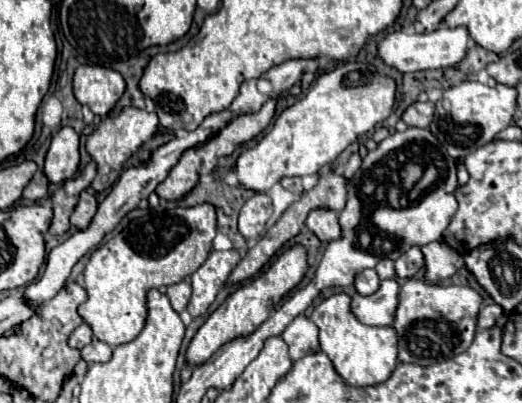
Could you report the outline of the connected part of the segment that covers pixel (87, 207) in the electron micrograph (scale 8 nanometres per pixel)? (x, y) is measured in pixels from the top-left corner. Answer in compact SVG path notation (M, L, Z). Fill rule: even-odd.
M83 191L79 195L77 207L71 213L71 225L77 229L85 229L91 223L95 211L97 211L97 199L89 191Z

